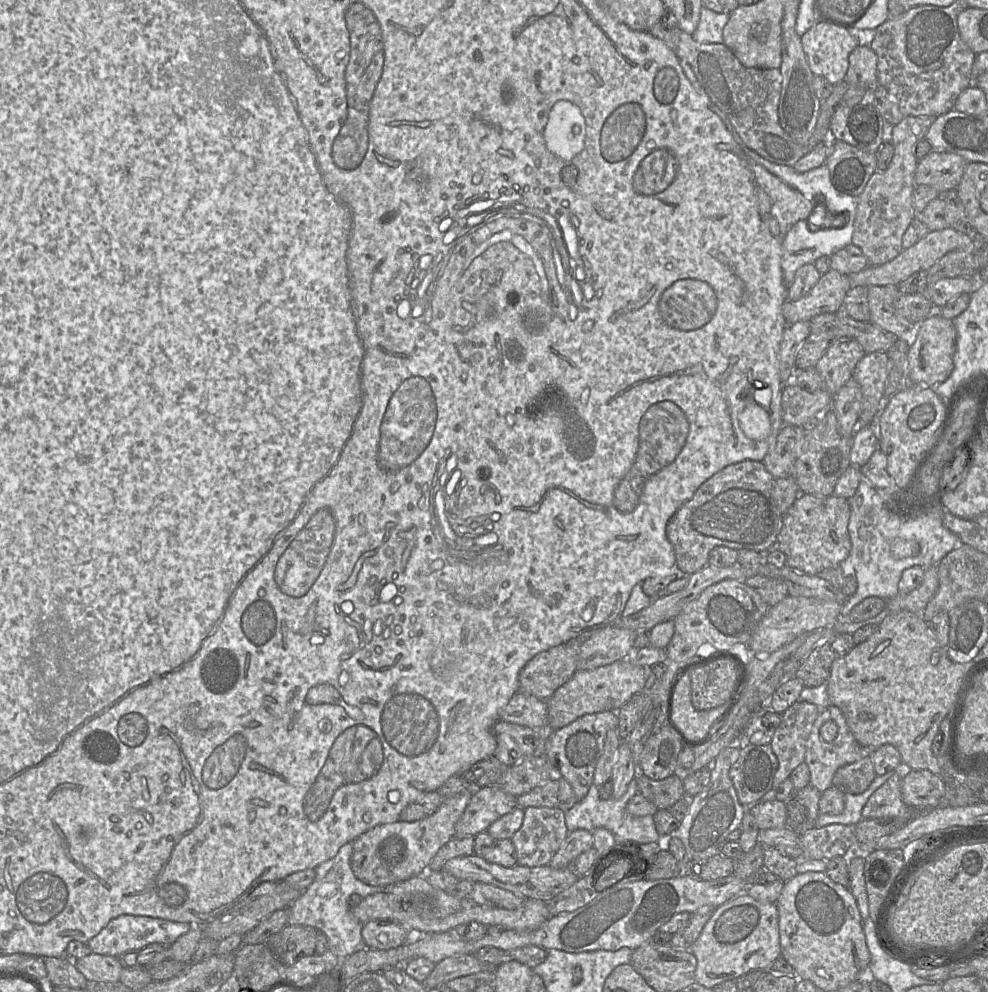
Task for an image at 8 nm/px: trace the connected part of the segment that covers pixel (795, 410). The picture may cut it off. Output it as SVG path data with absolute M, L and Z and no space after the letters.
M794 383L784 386L782 392L782 419L784 424L802 426L812 417L820 417L832 410L833 395L825 389L809 393Z

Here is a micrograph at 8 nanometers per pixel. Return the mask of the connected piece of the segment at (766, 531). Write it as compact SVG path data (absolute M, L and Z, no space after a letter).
M745 460L726 466L705 481L666 525L678 575L690 576L701 571L708 564L710 552L718 546L761 554L775 548L782 515L772 499L773 480L762 462Z

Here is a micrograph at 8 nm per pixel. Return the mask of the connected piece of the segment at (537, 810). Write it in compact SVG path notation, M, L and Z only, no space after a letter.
M527 807L523 823L511 838L517 864L548 866L568 835L565 814L560 808Z

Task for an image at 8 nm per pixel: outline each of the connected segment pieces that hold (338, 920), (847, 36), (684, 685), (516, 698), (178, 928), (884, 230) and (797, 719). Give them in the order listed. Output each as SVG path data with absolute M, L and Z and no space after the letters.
M353 842L346 843L333 858L318 865L312 884L286 908L289 925L308 926L322 932L328 941L328 951L340 959L367 948L361 935L363 923L355 918L349 906L350 896L356 894L364 898L386 890L368 885L354 875L350 865L352 852Z
M818 21L800 37L808 65L814 76L826 79L833 86L843 81L848 71L849 55L858 46L859 37L853 31Z
M686 673L680 678L672 695L671 718L687 740L703 738L724 711L725 705L707 711L696 710L691 699L691 675Z
M517 692L501 710L499 720L530 728L545 728L548 721L547 702Z
M123 914L112 920L89 942L92 953L118 957L128 951L139 950L150 944L171 945L188 933L194 925L149 916Z
M906 116L895 126L885 123L886 141L891 142L894 148L893 158L884 173L875 171L872 174L860 194L851 240L867 257L869 266L885 264L903 250L903 235L915 218L912 195L918 160L914 154L914 146L925 138L936 117L938 116Z
M797 701L782 713L780 725L775 729L769 744L778 760L772 788L778 788L783 781L789 778L791 772L804 762L807 740L820 711L821 709L815 704Z

